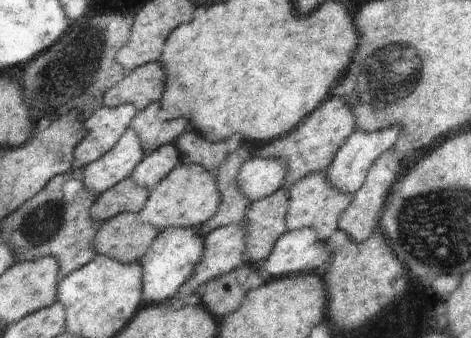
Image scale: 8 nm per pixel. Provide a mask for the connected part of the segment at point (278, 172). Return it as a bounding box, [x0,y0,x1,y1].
[238,158,288,202]

